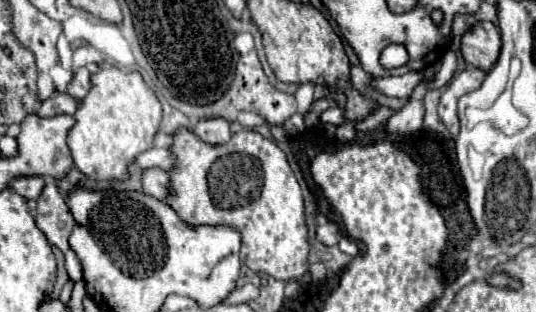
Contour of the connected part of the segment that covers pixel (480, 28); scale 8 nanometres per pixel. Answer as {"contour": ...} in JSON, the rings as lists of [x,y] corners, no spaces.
{"contour":[[[477,22],[471,32],[467,32],[461,40],[461,52],[467,64],[489,72],[499,58],[501,34],[499,28],[491,22]]]}

